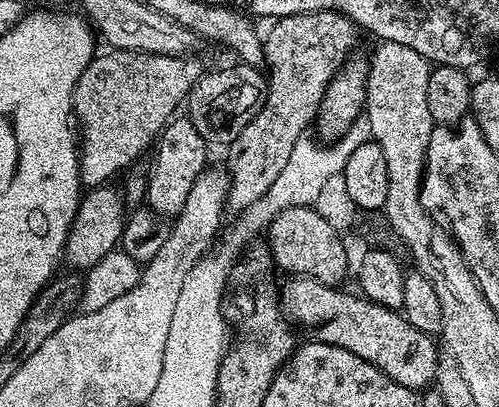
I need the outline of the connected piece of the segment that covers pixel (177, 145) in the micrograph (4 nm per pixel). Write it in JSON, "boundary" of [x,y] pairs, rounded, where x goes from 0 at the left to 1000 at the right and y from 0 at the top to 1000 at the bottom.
{"boundary":[[[351,290],[335,305],[331,324],[313,346],[313,371],[307,376],[309,415],[297,423],[293,445],[291,499],[305,518],[335,536],[355,531],[377,496],[377,477],[385,457],[393,457],[393,437],[401,437],[401,428],[417,410],[413,364],[417,366],[417,349],[381,292]]]}

